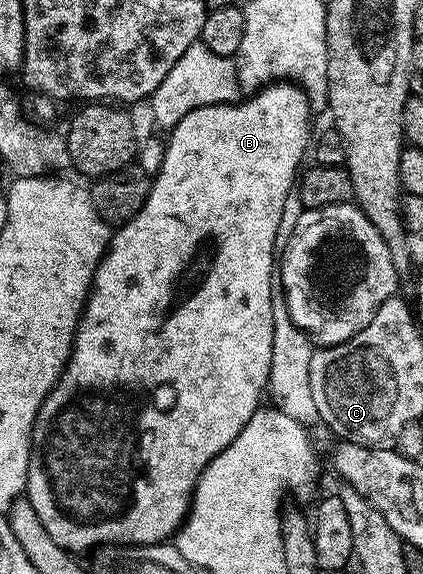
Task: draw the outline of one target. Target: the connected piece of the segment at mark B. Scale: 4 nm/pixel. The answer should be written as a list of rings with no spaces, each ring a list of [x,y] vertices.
[[[283,81],[274,82],[236,104],[204,106],[203,108],[195,108],[195,112],[187,112],[187,116],[183,116],[183,120],[179,120],[179,124],[173,127],[168,135],[161,170],[152,179],[149,195],[143,204],[143,208],[130,222],[126,222],[110,237],[109,249],[101,257],[101,262],[97,265],[97,271],[93,274],[93,288],[89,292],[85,309],[81,312],[81,322],[77,325],[77,335],[73,337],[73,348],[69,352],[69,363],[65,366],[61,379],[53,385],[53,391],[45,397],[39,408],[37,419],[33,425],[33,446],[29,450],[29,475],[25,485],[25,494],[29,499],[31,508],[35,508],[35,516],[39,516],[39,524],[43,524],[43,528],[47,528],[47,536],[51,536],[51,540],[55,540],[55,544],[59,544],[63,549],[70,552],[78,552],[77,550],[93,552],[100,547],[109,545],[151,546],[172,539],[183,525],[183,516],[189,512],[189,504],[193,500],[193,491],[196,490],[197,481],[201,479],[201,474],[207,468],[207,464],[211,464],[211,460],[215,460],[215,456],[219,456],[219,452],[223,452],[223,448],[227,448],[227,444],[231,444],[231,440],[235,440],[235,436],[239,436],[239,432],[243,432],[243,428],[249,423],[253,413],[262,405],[261,393],[263,395],[266,393],[272,366],[272,302],[275,293],[275,254],[273,258],[273,250],[278,249],[277,233],[279,232],[279,224],[283,220],[283,208],[298,185],[299,171],[302,169],[301,161],[307,158],[307,151],[311,146],[309,110],[311,111],[311,103],[308,93],[300,85]]]

